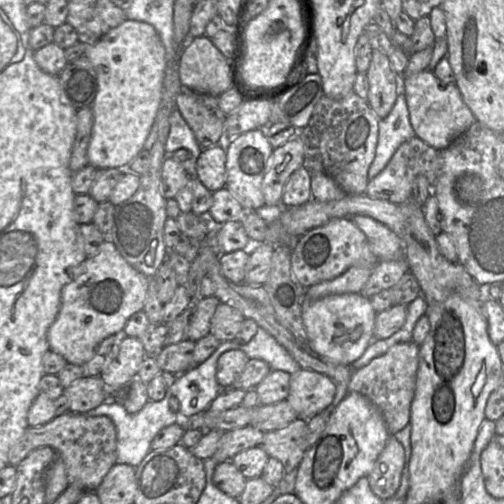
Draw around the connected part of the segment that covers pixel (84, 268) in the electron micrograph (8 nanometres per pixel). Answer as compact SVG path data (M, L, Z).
M106 239L98 254L87 257L77 270L73 270L73 280L66 284L61 292L61 306L58 315L47 332L50 350L63 356L70 364L83 365L91 360L96 346L105 338L123 328L128 319L143 310L151 278L132 267L120 254L115 244Z

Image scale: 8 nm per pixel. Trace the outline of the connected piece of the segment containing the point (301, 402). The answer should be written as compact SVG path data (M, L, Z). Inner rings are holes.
M301 368L291 374L286 401L299 419L309 420L328 408L336 394L336 383L316 371Z

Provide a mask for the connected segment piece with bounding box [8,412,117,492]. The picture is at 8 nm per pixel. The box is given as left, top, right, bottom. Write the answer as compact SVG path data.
M66 412L42 426L29 426L8 452L8 465L16 467L33 450L50 447L65 464L68 484L82 485L84 490L95 492L117 463L116 445L116 428L109 417Z

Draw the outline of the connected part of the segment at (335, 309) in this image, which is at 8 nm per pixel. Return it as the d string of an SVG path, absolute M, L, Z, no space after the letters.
M360 293L329 295L306 299L302 303L302 321L310 348L320 357L334 363L351 365L358 360L374 340L377 312L370 299Z

